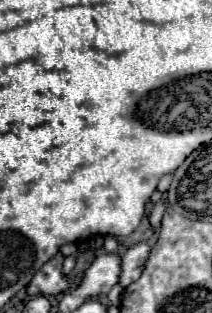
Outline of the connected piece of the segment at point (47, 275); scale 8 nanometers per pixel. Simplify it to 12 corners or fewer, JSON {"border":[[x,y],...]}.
{"border":[[64,256],[48,260],[28,284],[28,294],[58,294],[70,282]]}

